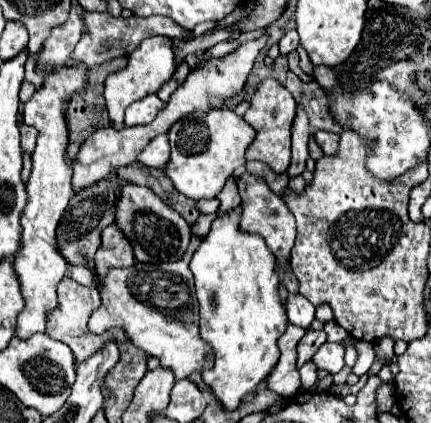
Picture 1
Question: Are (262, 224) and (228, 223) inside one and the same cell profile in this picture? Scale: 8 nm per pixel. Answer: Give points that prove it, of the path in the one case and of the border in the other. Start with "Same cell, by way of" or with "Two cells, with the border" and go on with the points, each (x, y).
Two cells, with the border (241, 205), (241, 216), (239, 217), (240, 230), (262, 236), (268, 248), (274, 253), (278, 277)

